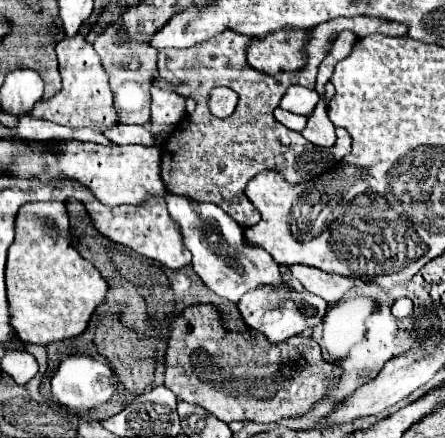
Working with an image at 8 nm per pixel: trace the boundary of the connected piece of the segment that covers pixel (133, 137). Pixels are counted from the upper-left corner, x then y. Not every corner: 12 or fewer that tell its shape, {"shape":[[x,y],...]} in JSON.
{"shape":[[142,125],[108,127],[104,135],[116,145],[156,145]]}

